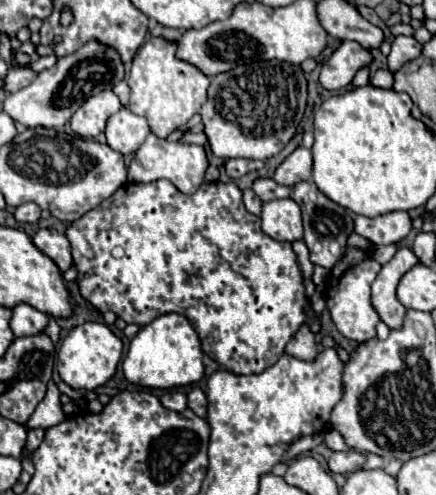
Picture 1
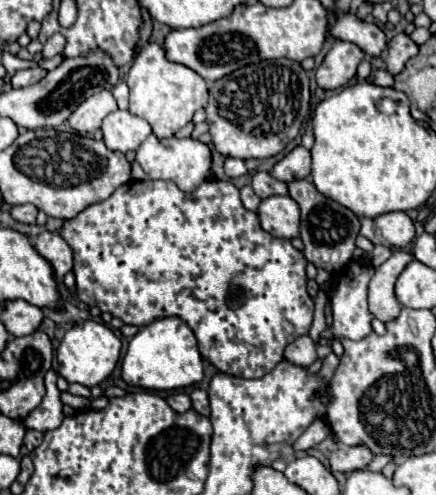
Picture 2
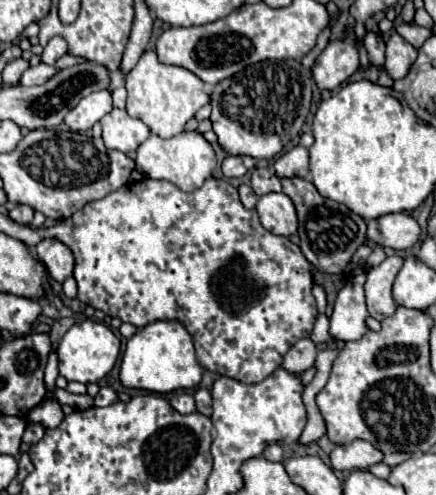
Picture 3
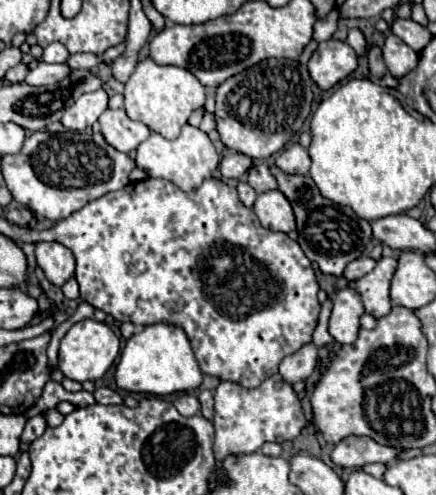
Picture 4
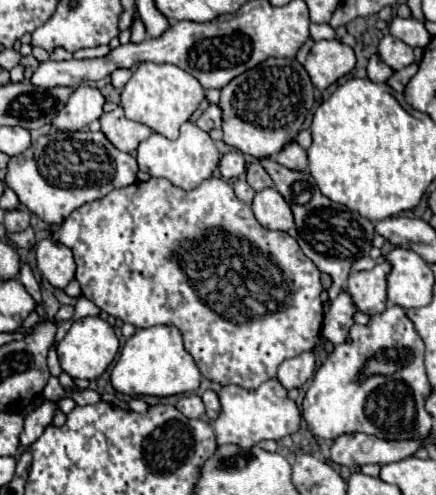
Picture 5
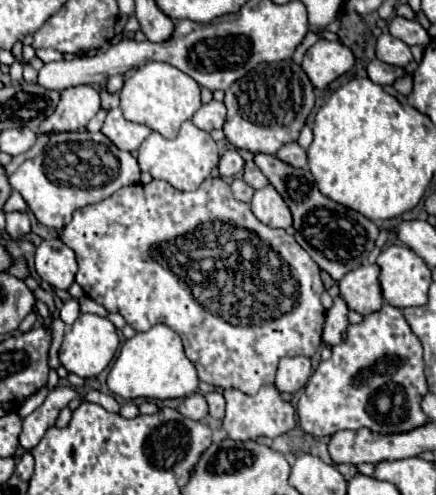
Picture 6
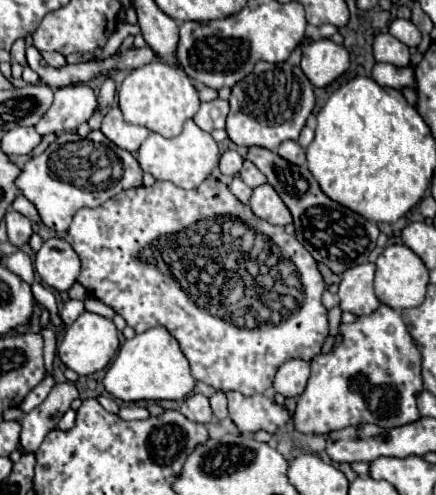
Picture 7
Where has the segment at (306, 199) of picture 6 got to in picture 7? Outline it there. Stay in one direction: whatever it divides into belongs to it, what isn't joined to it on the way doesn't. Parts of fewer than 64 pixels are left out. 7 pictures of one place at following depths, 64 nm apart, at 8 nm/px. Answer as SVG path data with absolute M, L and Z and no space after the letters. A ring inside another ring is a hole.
M250 146L246 152L246 158L256 164L256 168L268 178L268 184L284 200L284 204L288 206L288 210L294 218L296 238L314 256L316 262L326 264L336 274L344 272L344 268L352 268L356 264L368 262L368 254L376 248L376 238L380 234L376 224L368 222L360 214L330 200L320 190L318 182L314 180L314 176L310 174L310 170L306 166L290 164L274 150L260 148L260 146Z

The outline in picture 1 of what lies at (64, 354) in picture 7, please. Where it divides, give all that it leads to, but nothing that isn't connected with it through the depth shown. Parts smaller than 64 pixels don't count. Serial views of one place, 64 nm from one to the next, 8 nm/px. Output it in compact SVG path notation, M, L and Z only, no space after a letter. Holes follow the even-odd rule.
M84 322L72 328L68 336L62 340L58 348L58 372L68 386L76 390L94 390L114 376L120 358L122 358L122 340L114 336L106 324Z

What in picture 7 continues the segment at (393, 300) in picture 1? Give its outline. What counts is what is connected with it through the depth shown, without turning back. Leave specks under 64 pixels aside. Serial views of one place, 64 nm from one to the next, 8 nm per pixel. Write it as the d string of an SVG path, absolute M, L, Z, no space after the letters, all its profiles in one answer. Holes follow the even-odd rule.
M364 262L342 272L338 306L344 312L362 316L362 314L372 314L380 306L380 300L376 298L374 286L372 286L374 272L376 272L376 266L372 262Z

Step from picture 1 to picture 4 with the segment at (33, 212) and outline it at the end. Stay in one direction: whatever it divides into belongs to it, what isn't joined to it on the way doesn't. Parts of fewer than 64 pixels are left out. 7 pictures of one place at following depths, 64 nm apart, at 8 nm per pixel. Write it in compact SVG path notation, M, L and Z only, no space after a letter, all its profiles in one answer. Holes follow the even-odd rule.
M18 206L18 208L10 208L6 214L4 214L4 218L8 220L8 222L12 222L12 224L16 224L16 226L28 226L30 224L30 220L32 220L32 214L30 214L30 210L28 208L24 208L24 206Z

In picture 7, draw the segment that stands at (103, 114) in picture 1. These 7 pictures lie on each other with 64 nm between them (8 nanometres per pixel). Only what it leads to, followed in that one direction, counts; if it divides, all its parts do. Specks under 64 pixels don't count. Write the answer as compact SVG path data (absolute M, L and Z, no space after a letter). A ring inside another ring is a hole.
M64 86L54 92L54 102L48 112L36 124L36 132L60 134L60 132L76 132L82 122L96 110L96 94L88 86Z

